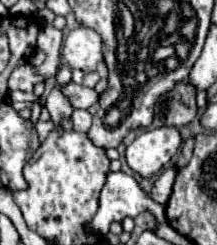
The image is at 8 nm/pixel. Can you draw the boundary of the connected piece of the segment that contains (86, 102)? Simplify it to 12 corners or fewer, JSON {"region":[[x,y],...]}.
{"region":[[67,83],[61,91],[73,109],[89,109],[99,99],[95,89]]}

